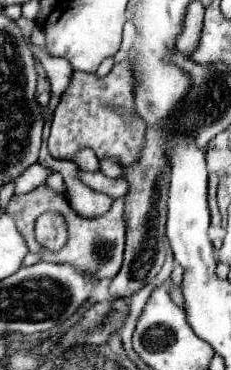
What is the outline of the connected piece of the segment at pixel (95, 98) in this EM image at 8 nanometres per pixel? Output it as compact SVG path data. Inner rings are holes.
M123 61L115 65L103 79L91 73L75 71L71 85L63 93L55 109L49 135L49 153L55 159L69 159L77 151L91 147L97 153L97 157L115 157L123 167L127 167L139 159L143 141L145 141L145 123L139 119L139 115L135 115L133 107L131 65ZM121 109L131 113L129 123L125 123L123 115L119 113Z

